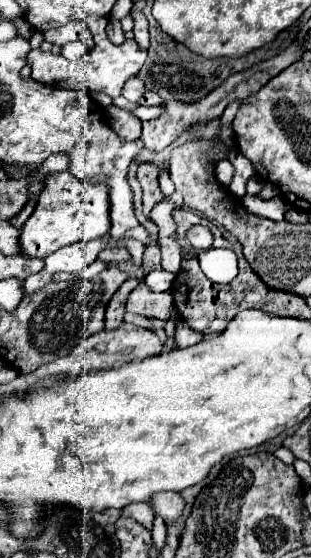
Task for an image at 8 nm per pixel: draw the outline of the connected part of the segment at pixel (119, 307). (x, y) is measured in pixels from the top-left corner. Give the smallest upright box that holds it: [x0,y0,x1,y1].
[106,278,142,330]

